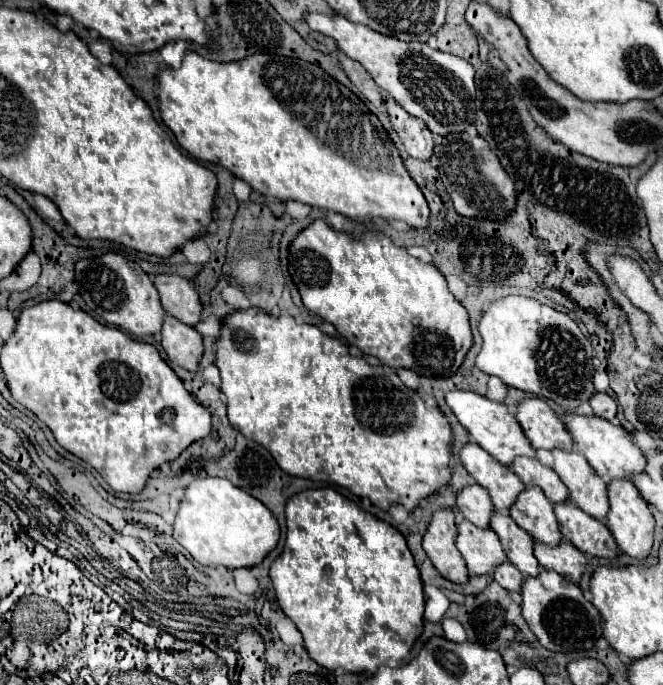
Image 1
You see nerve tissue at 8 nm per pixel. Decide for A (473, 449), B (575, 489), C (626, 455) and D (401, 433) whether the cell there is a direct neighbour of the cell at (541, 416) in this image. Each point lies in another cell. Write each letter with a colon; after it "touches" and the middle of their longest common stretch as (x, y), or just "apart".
A: apart
B: touches (560, 449)
C: touches (567, 431)
D: apart

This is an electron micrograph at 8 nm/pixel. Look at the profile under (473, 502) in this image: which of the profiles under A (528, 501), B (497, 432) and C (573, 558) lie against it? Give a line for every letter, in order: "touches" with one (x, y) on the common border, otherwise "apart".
A: apart
B: apart
C: apart

